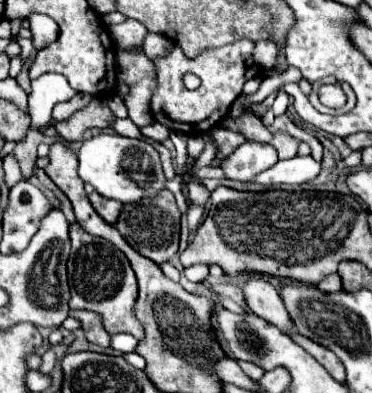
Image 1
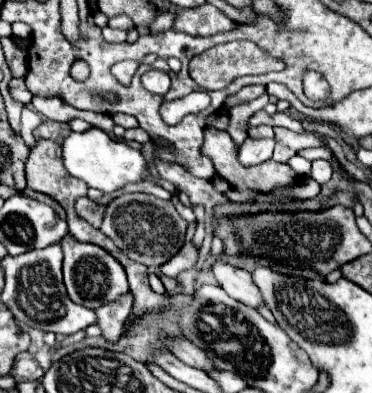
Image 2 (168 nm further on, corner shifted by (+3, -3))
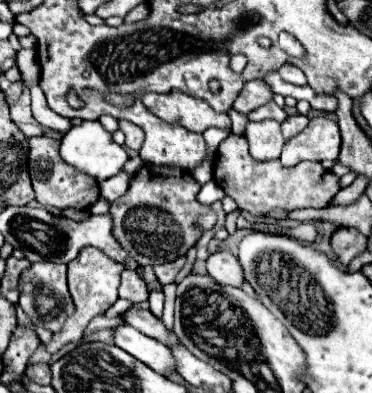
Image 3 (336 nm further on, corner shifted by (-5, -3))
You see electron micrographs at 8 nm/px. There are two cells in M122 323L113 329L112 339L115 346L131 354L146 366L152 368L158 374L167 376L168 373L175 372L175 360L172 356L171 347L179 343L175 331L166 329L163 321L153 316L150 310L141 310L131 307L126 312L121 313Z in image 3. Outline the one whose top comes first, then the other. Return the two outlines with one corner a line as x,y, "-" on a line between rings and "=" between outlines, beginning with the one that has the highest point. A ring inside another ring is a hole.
131,307
126,312
121,313
123,323
133,326
142,334
158,340
166,346
175,347
179,343
175,331
166,329
163,321
153,316
150,310
141,310
140,308
=
121,323
113,329
112,339
115,346
131,354
158,374
167,376
175,372
175,360
171,347
142,334
129,324

